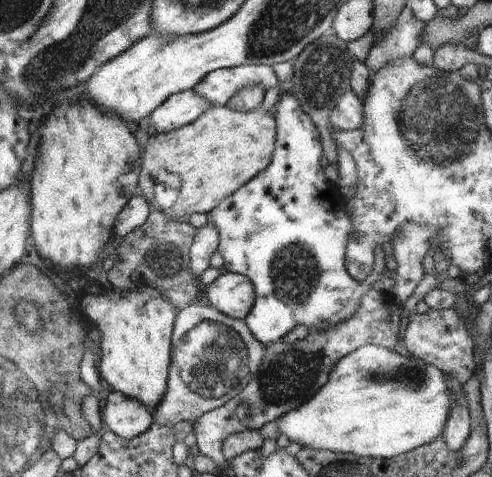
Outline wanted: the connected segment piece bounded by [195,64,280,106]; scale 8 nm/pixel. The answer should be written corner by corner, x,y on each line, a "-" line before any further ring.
242,65
218,69
208,75
195,90
204,98
208,98
212,104
226,106
244,88
256,88
256,86
262,86
264,92
280,87
271,66

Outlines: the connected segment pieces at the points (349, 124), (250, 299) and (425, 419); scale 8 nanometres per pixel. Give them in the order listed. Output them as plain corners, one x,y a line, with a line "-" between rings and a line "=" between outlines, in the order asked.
352,89
340,96
339,103
331,112
331,127
335,130
351,131
362,128
364,124
363,102
=
223,271
204,290
214,308
233,319
245,319
254,306
256,291
247,276
=
368,344
340,359
331,379
310,400
276,421
280,434
291,443
316,450
386,460
439,438
453,407
446,373
411,355
405,357
384,346

